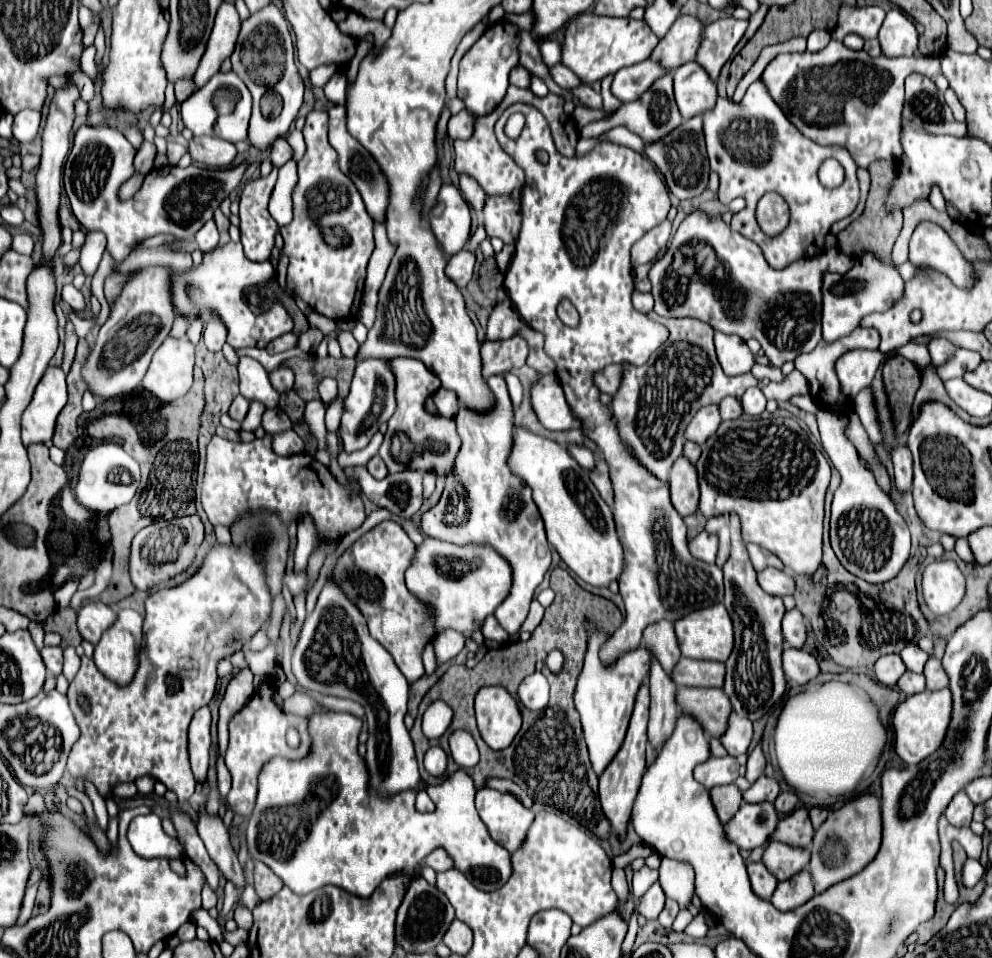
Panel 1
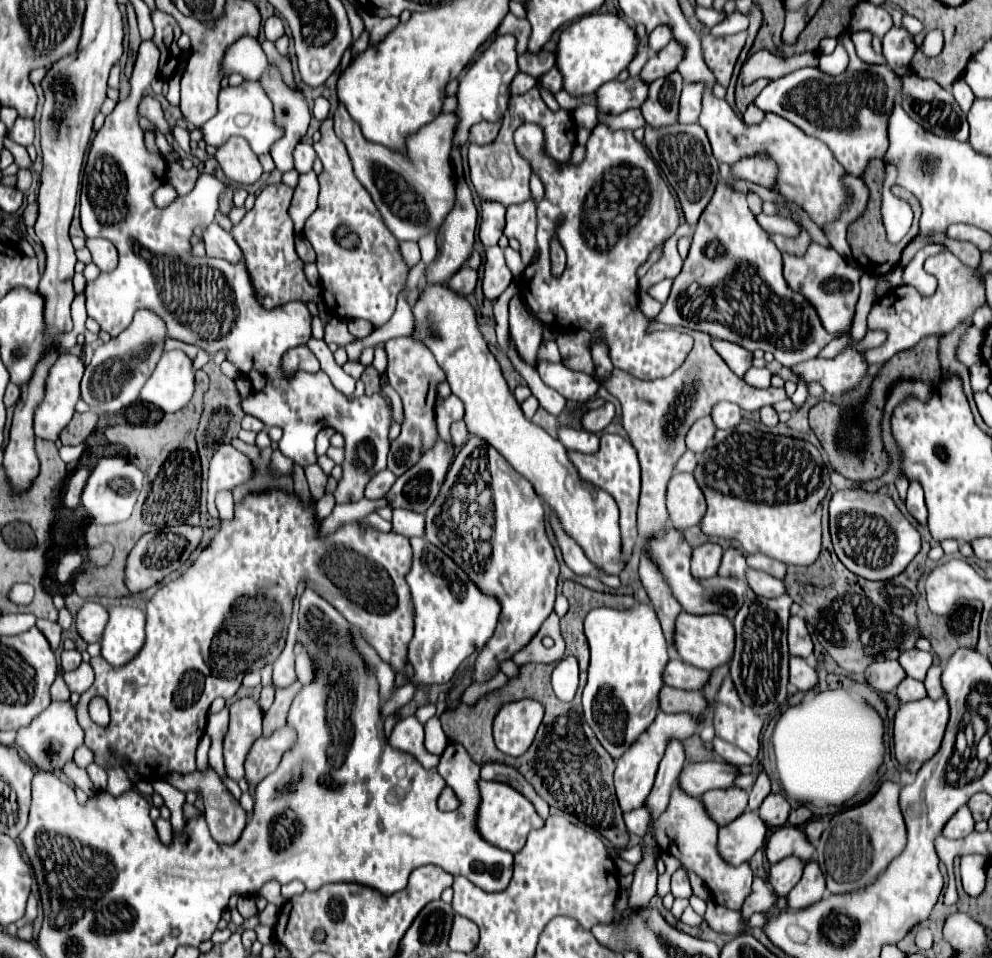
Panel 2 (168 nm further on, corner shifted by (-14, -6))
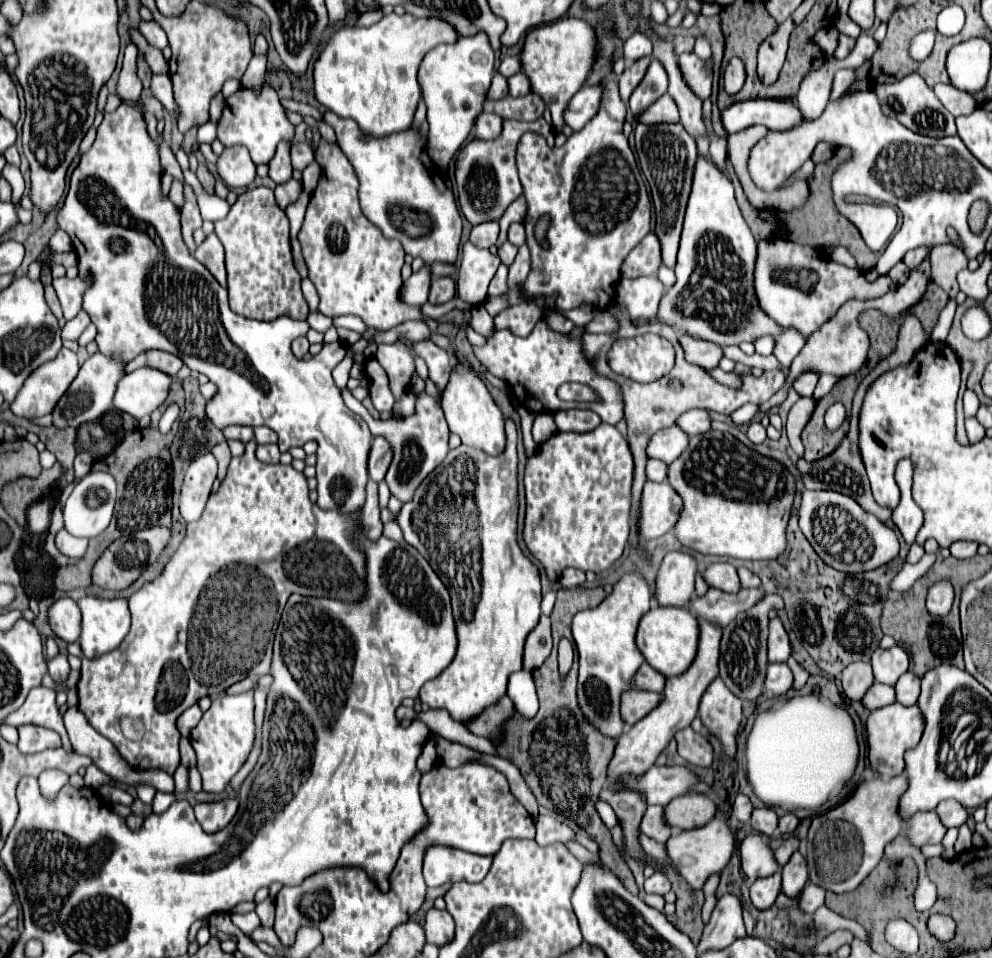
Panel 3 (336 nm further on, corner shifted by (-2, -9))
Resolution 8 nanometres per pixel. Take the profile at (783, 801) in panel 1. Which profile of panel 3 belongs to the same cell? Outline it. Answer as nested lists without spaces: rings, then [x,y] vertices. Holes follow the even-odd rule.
[[[786,813],[780,817],[780,823],[778,823],[778,829],[782,835],[792,835],[794,829],[798,827],[798,817],[792,815],[792,813]]]

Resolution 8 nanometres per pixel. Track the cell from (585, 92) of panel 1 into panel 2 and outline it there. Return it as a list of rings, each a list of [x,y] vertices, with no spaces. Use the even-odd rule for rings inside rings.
[[[560,90],[558,94],[554,94],[556,96],[556,100],[558,100],[558,104],[562,106],[562,108],[566,108],[566,110],[576,110],[578,106],[582,106],[582,104],[590,104],[590,106],[598,106],[596,104],[596,92],[592,92],[592,96],[570,96],[566,90]]]

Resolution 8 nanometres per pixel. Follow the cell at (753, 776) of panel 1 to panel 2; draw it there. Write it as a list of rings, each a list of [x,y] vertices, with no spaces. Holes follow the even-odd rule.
[[[760,772],[756,782],[754,782],[754,786],[752,786],[752,790],[750,790],[750,804],[748,804],[748,808],[750,810],[758,810],[758,806],[762,804],[762,800],[768,794],[770,794],[770,778],[768,778],[766,772]]]

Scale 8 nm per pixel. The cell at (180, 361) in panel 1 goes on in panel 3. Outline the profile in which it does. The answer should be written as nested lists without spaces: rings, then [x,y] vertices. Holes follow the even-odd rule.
[[[140,367],[118,381],[112,405],[134,419],[142,419],[166,401],[170,383],[172,377],[166,373],[152,367]]]

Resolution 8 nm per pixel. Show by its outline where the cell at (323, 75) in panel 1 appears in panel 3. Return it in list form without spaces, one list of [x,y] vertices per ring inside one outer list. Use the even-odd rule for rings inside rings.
[[[381,9],[366,12],[360,15],[356,22],[357,27],[365,27],[371,24],[375,24],[383,18],[383,12]]]

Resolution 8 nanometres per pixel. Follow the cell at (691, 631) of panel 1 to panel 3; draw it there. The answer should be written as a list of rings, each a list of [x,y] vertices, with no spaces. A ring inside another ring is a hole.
[[[652,607],[642,615],[636,631],[636,647],[642,651],[646,663],[660,671],[664,677],[680,675],[690,667],[698,647],[698,621],[696,617],[682,607]]]

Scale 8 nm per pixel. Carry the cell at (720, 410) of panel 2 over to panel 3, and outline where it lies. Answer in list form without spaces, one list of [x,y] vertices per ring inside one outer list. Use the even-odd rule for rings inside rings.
[[[690,409],[676,419],[676,425],[686,431],[686,435],[700,435],[710,431],[710,417],[704,409]]]

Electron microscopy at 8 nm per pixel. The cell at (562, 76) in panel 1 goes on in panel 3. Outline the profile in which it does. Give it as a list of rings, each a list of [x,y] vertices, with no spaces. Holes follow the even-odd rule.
[[[516,73],[508,79],[508,95],[510,97],[522,97],[530,93],[530,83],[524,73]]]

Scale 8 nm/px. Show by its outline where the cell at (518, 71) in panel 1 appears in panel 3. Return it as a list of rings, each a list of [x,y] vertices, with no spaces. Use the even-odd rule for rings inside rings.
[[[494,75],[490,91],[486,93],[486,99],[502,99],[506,95],[508,95],[508,83],[506,83],[506,79],[502,75]]]

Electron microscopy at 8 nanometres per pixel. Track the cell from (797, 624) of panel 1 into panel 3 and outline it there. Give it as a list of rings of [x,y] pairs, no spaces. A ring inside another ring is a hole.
[[[770,619],[768,631],[768,661],[770,663],[784,663],[790,657],[790,641],[780,623],[780,619]]]

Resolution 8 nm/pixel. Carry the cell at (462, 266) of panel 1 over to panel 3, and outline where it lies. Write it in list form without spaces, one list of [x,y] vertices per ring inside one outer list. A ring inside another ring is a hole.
[[[438,277],[438,279],[432,279],[432,285],[430,285],[430,297],[428,301],[430,303],[446,303],[454,297],[456,293],[456,285],[450,277]]]

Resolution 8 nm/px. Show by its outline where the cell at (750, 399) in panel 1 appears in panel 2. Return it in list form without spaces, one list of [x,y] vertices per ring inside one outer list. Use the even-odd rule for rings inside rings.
[[[764,406],[760,408],[760,418],[766,426],[776,426],[778,424],[778,412],[774,410],[774,406]]]

